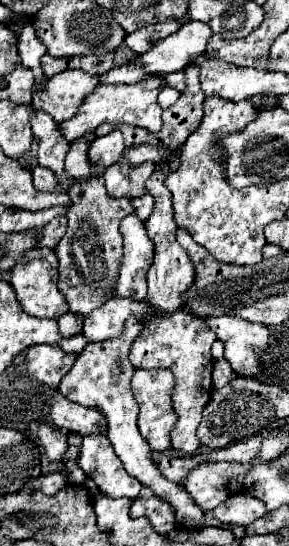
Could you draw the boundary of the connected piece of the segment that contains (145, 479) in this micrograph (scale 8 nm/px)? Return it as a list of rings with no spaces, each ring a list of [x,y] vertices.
[[[130,316],[124,324],[124,332],[120,334],[120,338],[116,340],[104,340],[104,342],[88,342],[82,350],[82,354],[78,356],[76,364],[72,366],[72,370],[62,378],[58,390],[62,396],[66,396],[68,400],[82,404],[82,406],[92,406],[104,412],[104,416],[108,418],[108,440],[114,446],[114,452],[118,454],[118,458],[122,460],[126,472],[130,476],[134,476],[136,480],[140,480],[144,486],[148,486],[158,498],[166,500],[178,518],[178,528],[180,530],[198,530],[204,526],[204,512],[194,504],[194,500],[188,496],[188,492],[166,480],[160,470],[156,468],[156,464],[152,464],[150,460],[150,448],[148,442],[142,440],[136,420],[138,420],[138,404],[134,400],[132,394],[132,372],[136,370],[130,360],[128,360],[128,352],[132,348],[132,340],[136,340],[136,336],[140,336],[140,320],[136,320],[134,316]]]

